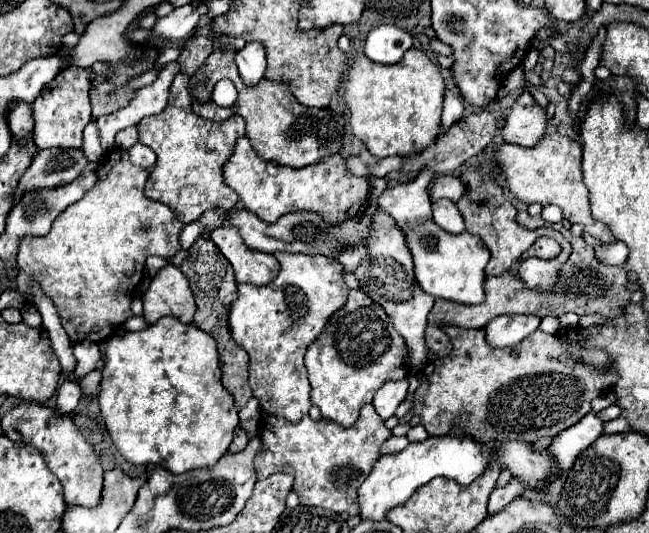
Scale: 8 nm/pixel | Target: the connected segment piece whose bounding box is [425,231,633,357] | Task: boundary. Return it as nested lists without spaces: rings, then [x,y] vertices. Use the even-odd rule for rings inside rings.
[[[565,231],[567,241],[571,243],[573,251],[569,255],[569,261],[565,263],[565,267],[559,273],[559,283],[557,283],[557,295],[539,295],[531,289],[527,289],[521,279],[517,275],[499,275],[499,277],[487,277],[483,283],[485,289],[485,303],[479,303],[475,307],[467,307],[461,303],[451,303],[451,301],[443,301],[437,299],[429,319],[427,319],[427,331],[425,331],[425,343],[429,349],[431,357],[445,357],[449,353],[449,337],[443,329],[437,327],[437,323],[445,321],[463,329],[481,329],[485,327],[491,319],[499,317],[499,315],[513,315],[513,313],[533,313],[537,317],[547,317],[547,315],[555,315],[561,317],[563,313],[577,313],[577,315],[603,315],[607,319],[619,317],[625,307],[629,305],[631,299],[631,291],[625,287],[627,285],[627,271],[623,267],[607,267],[601,265],[595,255],[593,249],[585,243],[583,237],[575,237],[569,231]]]

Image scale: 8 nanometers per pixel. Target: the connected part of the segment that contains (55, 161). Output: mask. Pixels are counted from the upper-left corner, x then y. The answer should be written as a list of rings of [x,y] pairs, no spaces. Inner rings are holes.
[[[43,149],[33,157],[33,163],[19,177],[13,203],[23,191],[39,191],[39,187],[59,187],[71,183],[87,165],[81,149]]]

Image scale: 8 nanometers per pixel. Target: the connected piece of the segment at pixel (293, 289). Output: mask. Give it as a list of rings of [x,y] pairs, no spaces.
[[[279,251],[277,261],[281,269],[269,285],[239,285],[239,297],[229,311],[229,325],[233,339],[249,353],[249,385],[261,409],[297,423],[311,405],[303,365],[305,349],[325,329],[327,319],[345,305],[349,289],[341,277],[343,267],[335,259]]]

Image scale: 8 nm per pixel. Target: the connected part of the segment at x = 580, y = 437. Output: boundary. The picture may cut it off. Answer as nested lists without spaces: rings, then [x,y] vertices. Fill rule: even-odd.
[[[589,411],[575,427],[569,427],[553,439],[553,443],[549,445],[551,453],[555,455],[553,461],[559,465],[559,469],[569,471],[575,457],[583,449],[587,449],[599,435],[603,435],[603,421],[597,419],[595,411]]]

